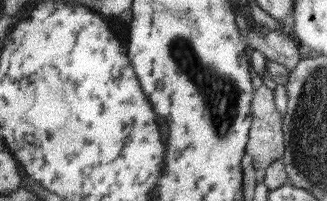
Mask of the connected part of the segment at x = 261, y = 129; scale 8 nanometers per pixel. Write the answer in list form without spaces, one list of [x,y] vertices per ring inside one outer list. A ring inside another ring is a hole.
[[[262,84],[252,97],[252,125],[246,153],[252,156],[253,166],[263,169],[283,157],[282,119],[276,108],[274,90]]]

